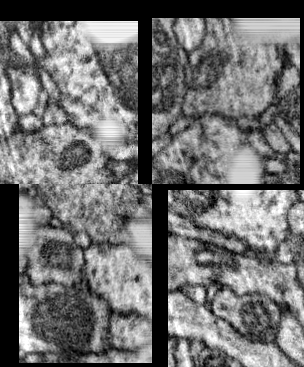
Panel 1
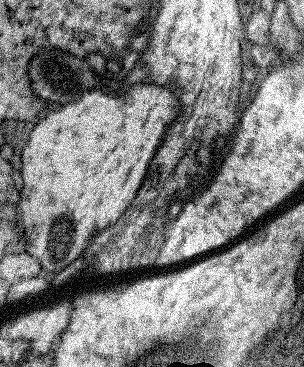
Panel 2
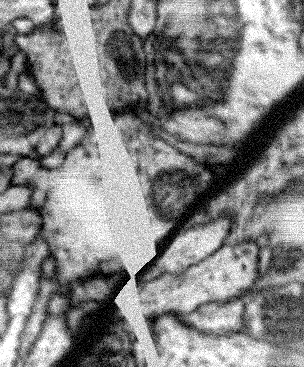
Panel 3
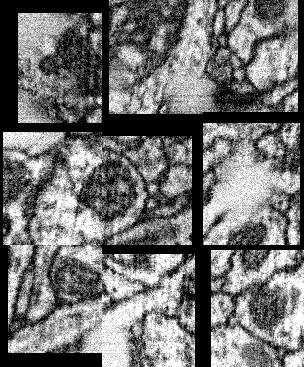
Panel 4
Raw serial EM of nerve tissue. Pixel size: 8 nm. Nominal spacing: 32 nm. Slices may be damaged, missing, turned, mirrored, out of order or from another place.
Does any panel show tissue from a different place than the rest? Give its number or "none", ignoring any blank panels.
2

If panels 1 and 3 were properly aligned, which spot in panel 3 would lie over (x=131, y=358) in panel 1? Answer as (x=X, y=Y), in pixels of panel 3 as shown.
(x=213, y=346)

